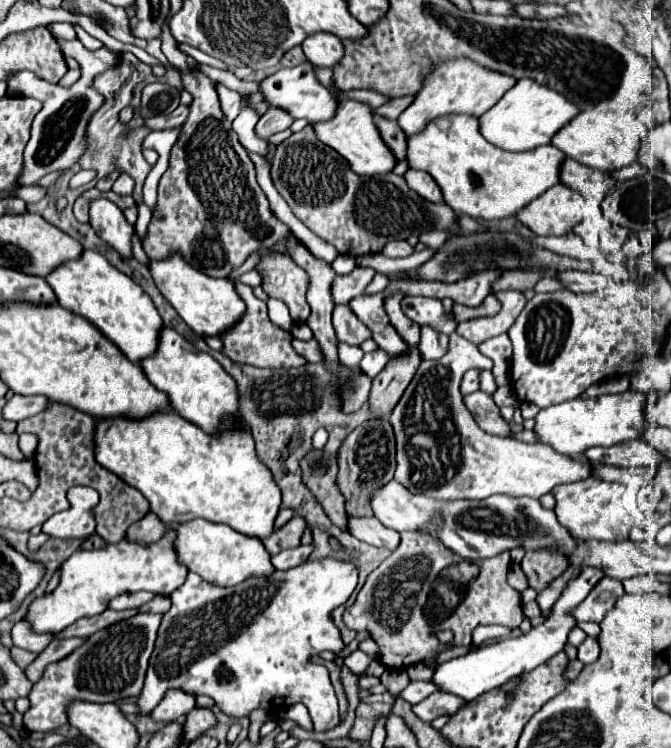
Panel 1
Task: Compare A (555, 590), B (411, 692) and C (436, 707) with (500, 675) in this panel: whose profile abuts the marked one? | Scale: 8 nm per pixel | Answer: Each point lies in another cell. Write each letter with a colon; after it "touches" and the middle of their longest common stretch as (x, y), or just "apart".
A: touches (563, 590)
B: touches (436, 684)
C: touches (453, 694)

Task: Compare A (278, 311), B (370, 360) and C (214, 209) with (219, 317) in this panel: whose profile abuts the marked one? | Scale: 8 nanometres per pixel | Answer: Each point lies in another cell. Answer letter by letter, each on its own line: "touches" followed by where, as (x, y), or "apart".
A: apart
B: apart
C: touches (190, 264)

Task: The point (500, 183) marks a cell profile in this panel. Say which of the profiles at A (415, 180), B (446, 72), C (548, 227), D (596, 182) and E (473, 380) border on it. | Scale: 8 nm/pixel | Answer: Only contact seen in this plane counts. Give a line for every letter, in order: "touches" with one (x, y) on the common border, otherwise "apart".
A: touches (433, 180)
B: touches (442, 115)
C: touches (535, 198)
D: touches (559, 169)
E: apart

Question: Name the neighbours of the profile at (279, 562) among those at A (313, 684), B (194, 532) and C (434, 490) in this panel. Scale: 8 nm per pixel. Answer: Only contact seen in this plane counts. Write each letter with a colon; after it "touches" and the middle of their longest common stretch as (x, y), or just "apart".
A: touches (293, 566)
B: touches (271, 563)
C: apart

